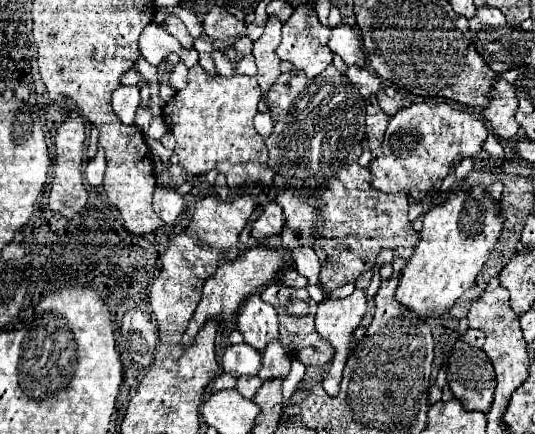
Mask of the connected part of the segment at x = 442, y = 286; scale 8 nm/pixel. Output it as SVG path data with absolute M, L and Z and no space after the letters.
M480 185L456 191L442 205L434 205L424 215L424 227L420 231L422 239L408 265L402 269L400 285L396 289L400 303L416 311L422 319L426 319L428 311L440 315L450 309L456 299L474 285L490 251L500 239L502 229L504 219L498 211L498 203Z

